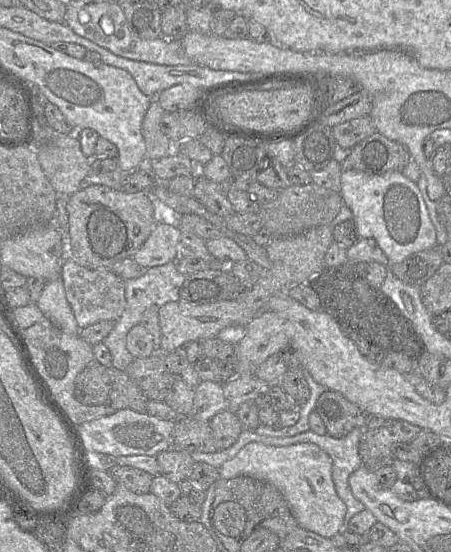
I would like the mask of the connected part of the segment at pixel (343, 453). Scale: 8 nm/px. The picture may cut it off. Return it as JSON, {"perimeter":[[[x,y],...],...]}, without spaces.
{"perimeter":[[[363,427],[355,428],[343,437],[334,438],[332,436],[329,436],[328,434],[318,435],[311,430],[299,433],[294,436],[289,436],[289,437],[272,437],[272,436],[258,434],[254,430],[243,429],[239,437],[235,441],[235,443],[232,444],[229,448],[218,450],[214,453],[193,452],[191,453],[191,457],[195,462],[205,462],[218,469],[224,462],[233,458],[246,444],[251,442],[259,442],[259,443],[263,443],[265,445],[271,445],[271,446],[286,446],[286,445],[292,445],[296,443],[316,444],[324,452],[326,452],[332,459],[332,479],[334,482],[334,486],[338,496],[342,499],[342,501],[346,505],[345,518],[339,531],[339,533],[343,533],[344,535],[345,531],[349,530],[348,524],[350,519],[355,514],[366,509],[364,504],[358,501],[353,496],[349,486],[349,482],[348,482],[349,476],[351,475],[351,473],[353,473],[355,470],[357,470],[362,466],[361,459],[358,453],[358,446],[364,430],[365,428]]]}

